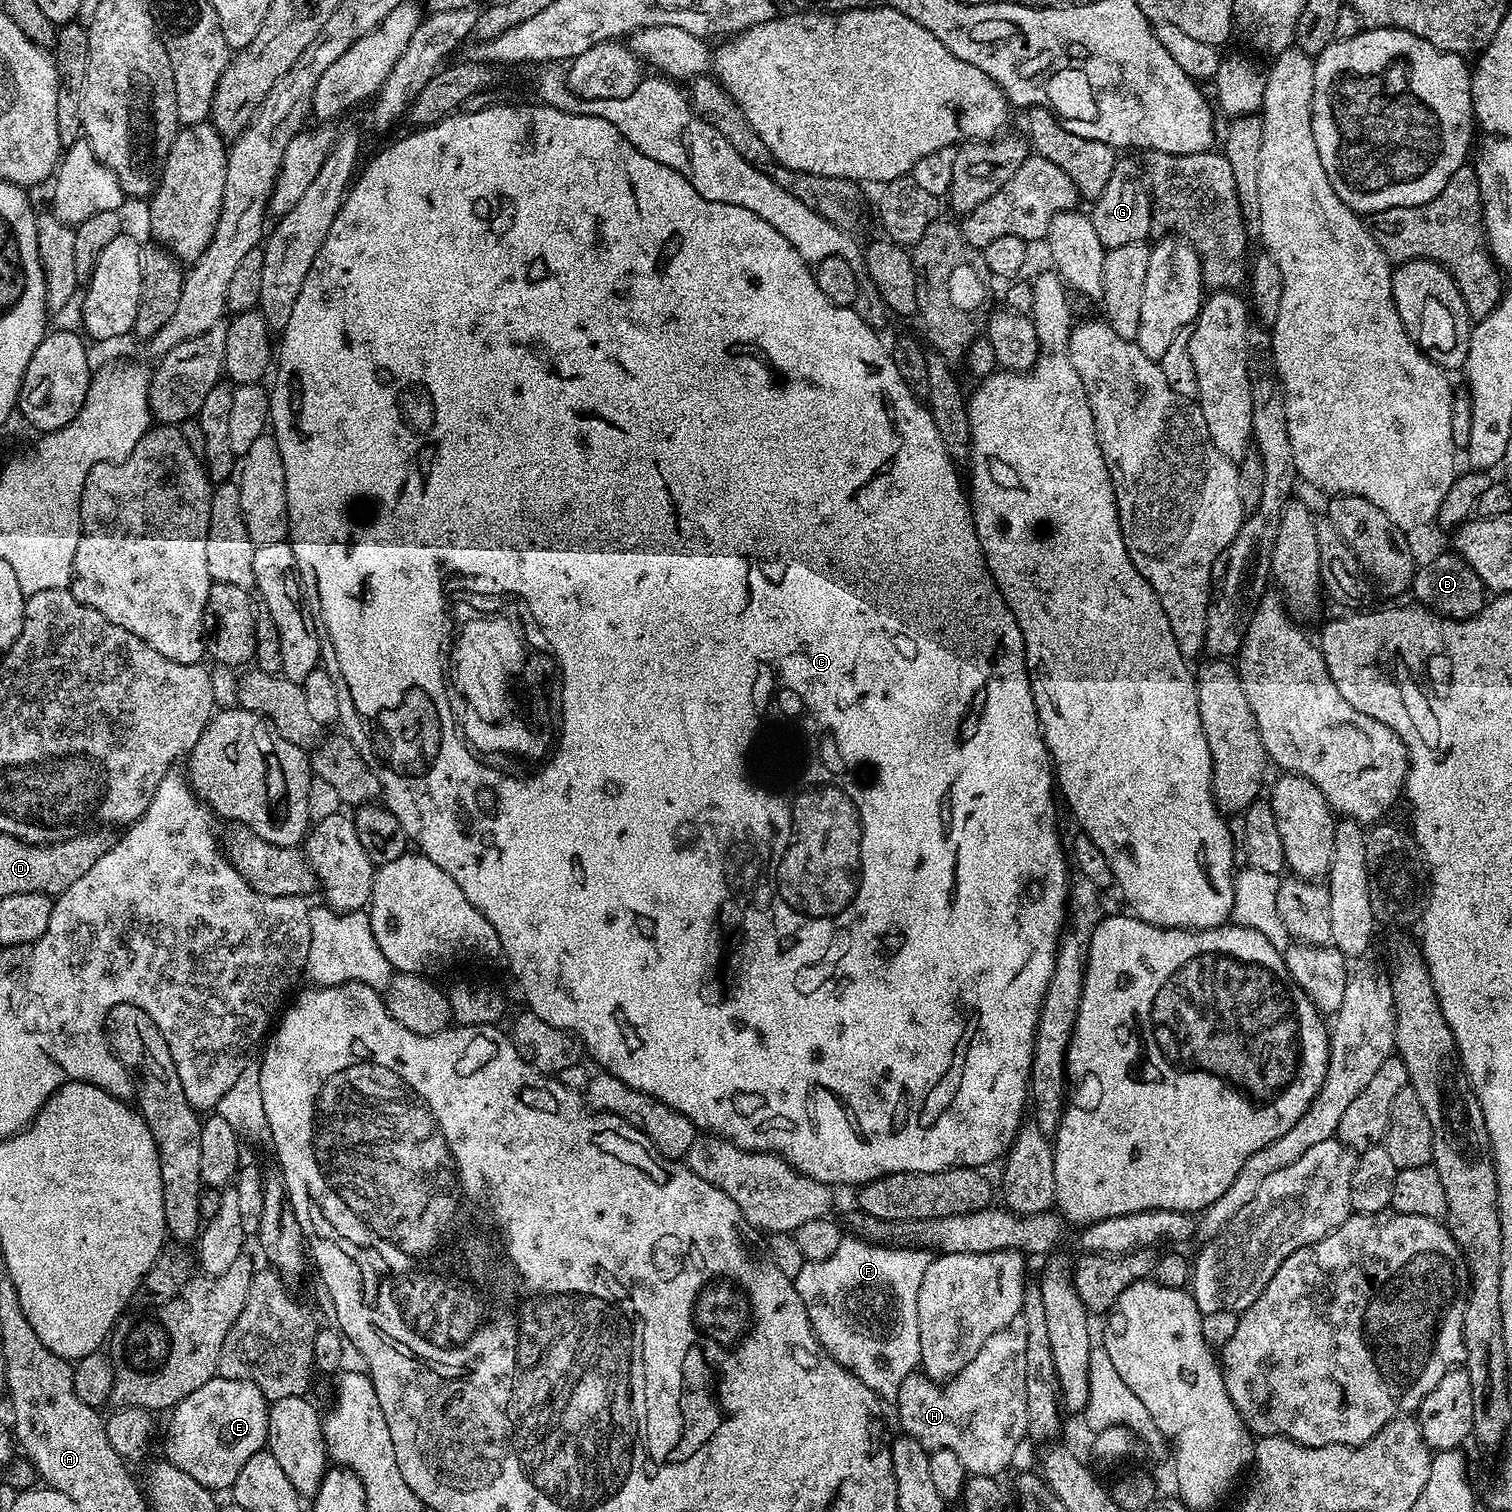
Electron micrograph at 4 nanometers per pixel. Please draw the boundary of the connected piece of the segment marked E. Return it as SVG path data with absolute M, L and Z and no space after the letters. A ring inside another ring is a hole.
M219 1374L206 1386L198 1386L182 1402L171 1409L168 1420L166 1458L178 1470L186 1470L194 1482L213 1490L231 1489L238 1470L246 1466L254 1454L265 1451L268 1443L268 1405L270 1401L254 1386L254 1382L231 1380Z

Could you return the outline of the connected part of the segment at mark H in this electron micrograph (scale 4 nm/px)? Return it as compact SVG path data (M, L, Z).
M1004 1328L990 1334L982 1350L951 1380L940 1383L923 1374L908 1376L898 1390L894 1407L903 1435L922 1442L929 1452L950 1450L962 1462L965 1473L983 1478L1008 1472L1010 1465L1004 1460Z

